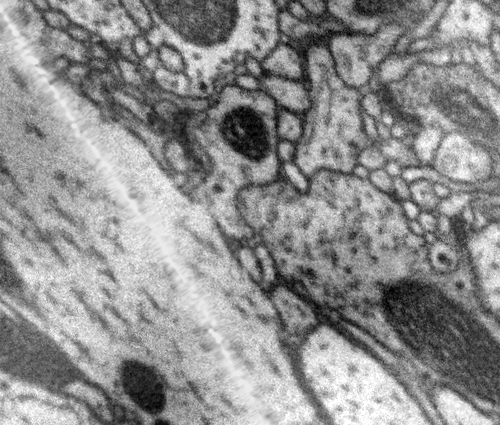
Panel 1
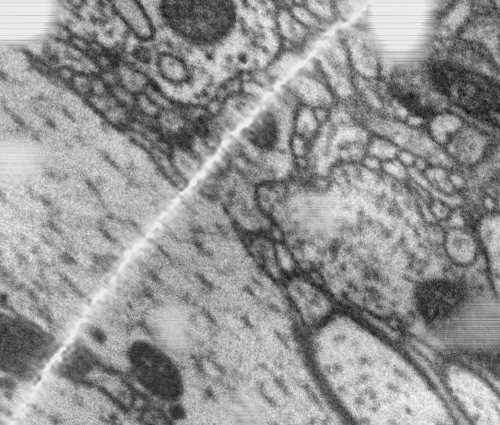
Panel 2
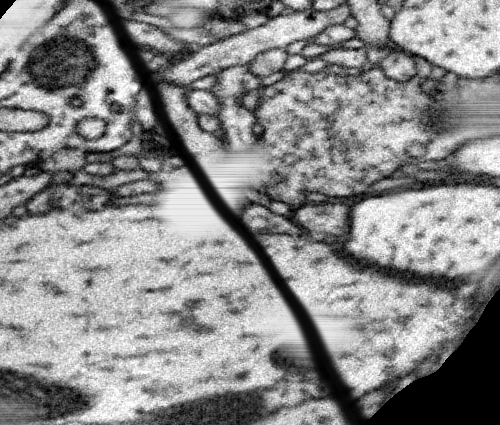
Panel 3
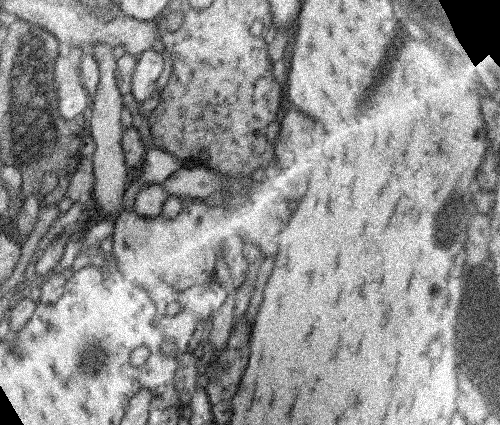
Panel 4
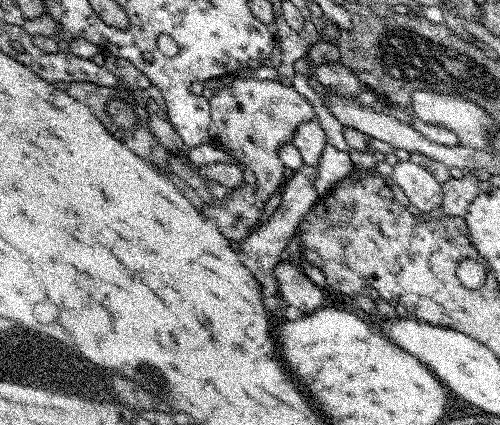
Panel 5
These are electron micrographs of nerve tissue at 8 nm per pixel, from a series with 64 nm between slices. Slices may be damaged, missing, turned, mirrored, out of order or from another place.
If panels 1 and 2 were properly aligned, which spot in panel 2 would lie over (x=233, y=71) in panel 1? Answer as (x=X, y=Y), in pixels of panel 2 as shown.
(x=235, y=78)

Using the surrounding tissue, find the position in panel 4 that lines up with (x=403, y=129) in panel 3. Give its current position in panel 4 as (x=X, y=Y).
(x=233, y=33)

